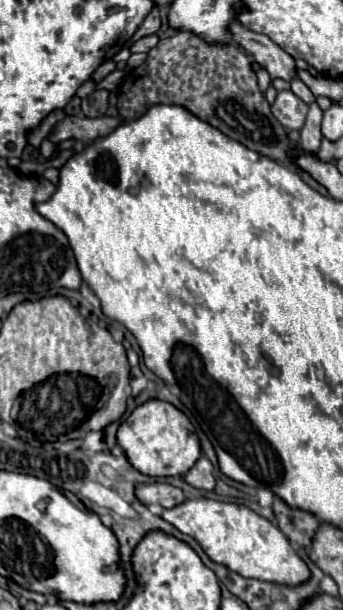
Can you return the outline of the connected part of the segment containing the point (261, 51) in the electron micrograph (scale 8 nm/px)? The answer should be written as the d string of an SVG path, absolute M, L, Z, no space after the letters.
M232 21L228 29L232 35L232 41L236 45L240 45L244 51L248 51L248 55L258 65L262 65L270 73L272 79L280 77L284 81L290 81L296 75L294 59L286 51L282 51L270 37L266 37L262 33L254 33L254 31L246 29L244 25L240 25L238 21Z

